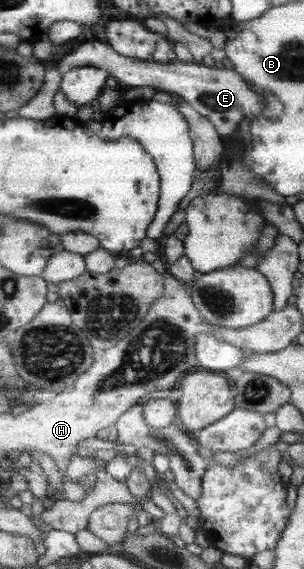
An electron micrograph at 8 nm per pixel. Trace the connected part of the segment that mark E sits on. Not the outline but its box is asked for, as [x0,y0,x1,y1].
[49,37,264,135]

